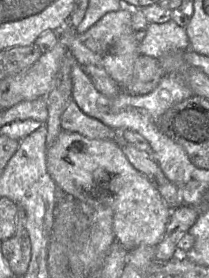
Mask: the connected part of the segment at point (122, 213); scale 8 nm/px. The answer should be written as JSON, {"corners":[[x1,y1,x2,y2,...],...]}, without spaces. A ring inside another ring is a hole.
{"corners":[[61,130,46,151,47,171,59,190,89,205,104,205,113,211,115,238,127,251,140,245,156,246,164,236,172,210,159,191,127,159,114,140,91,139]]}

